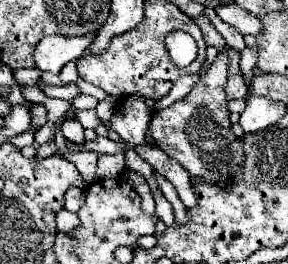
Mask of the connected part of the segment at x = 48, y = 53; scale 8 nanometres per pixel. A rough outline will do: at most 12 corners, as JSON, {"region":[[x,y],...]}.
{"region":[[45,36],[37,68],[59,74],[79,60],[93,36]]}

